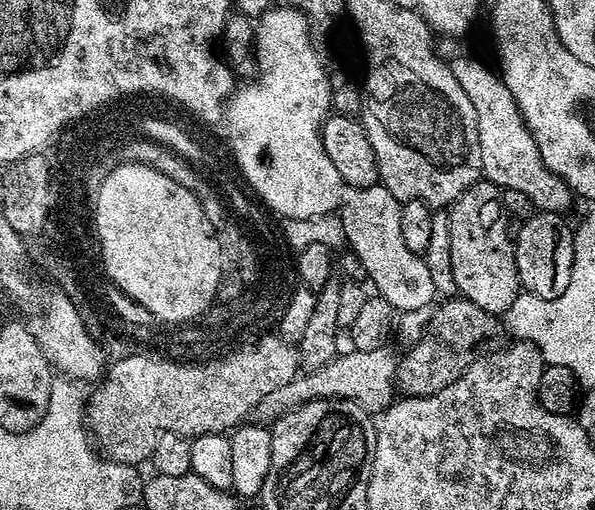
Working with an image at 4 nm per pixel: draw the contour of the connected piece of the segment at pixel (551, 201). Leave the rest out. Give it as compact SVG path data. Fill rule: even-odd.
M477 59L452 60L451 66L467 97L471 97L471 105L475 105L482 176L496 187L527 193L537 211L568 212L568 207L575 202L573 190L547 167L535 145L535 137L517 126L521 123L521 114L517 112L517 102L509 94L507 85ZM512 123L518 128L509 127Z

